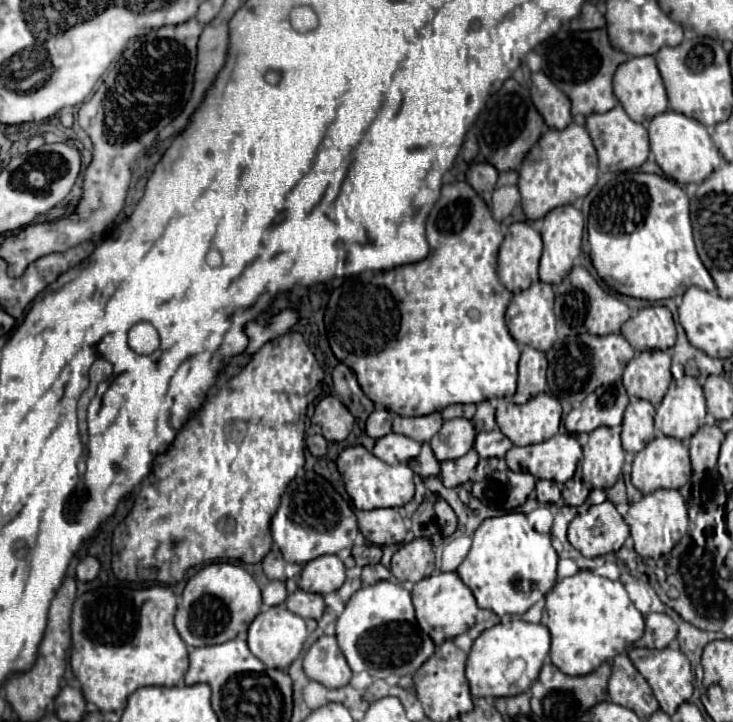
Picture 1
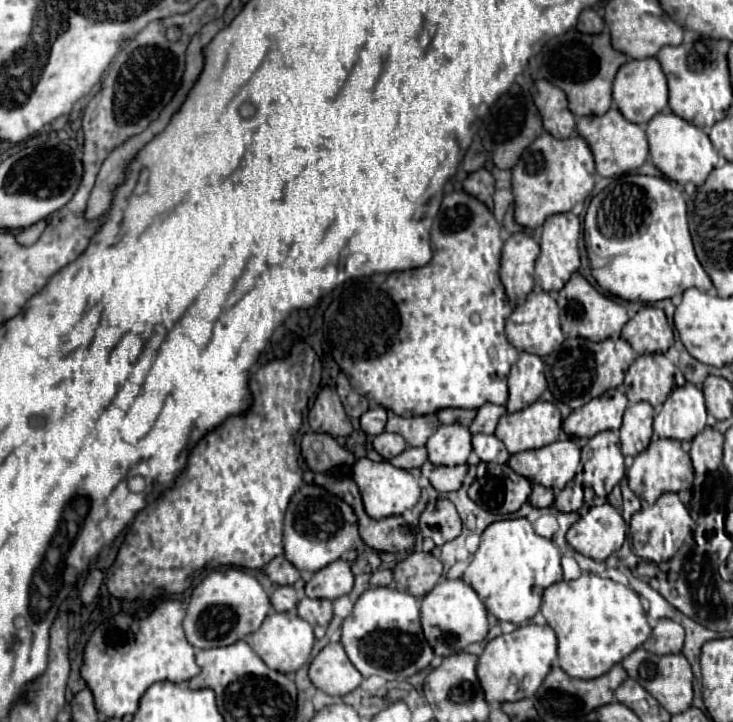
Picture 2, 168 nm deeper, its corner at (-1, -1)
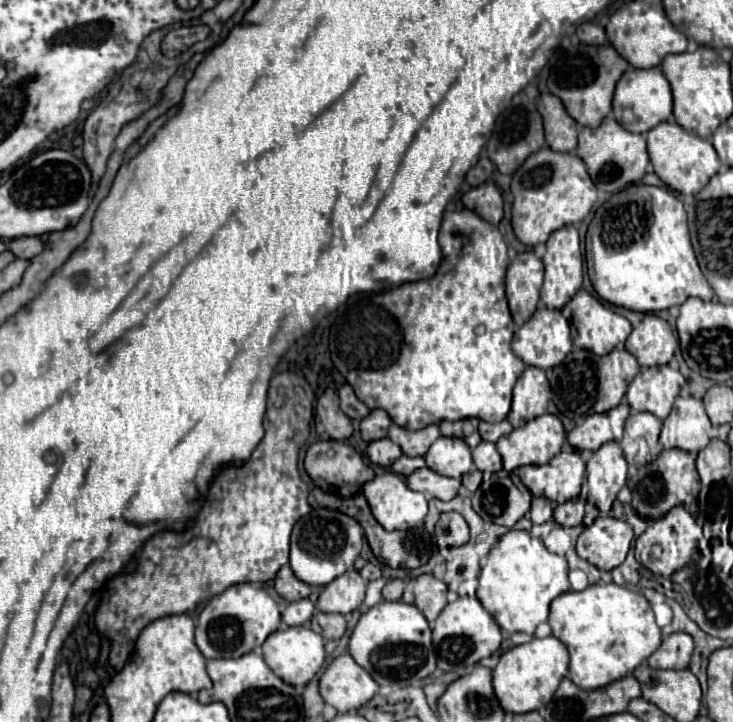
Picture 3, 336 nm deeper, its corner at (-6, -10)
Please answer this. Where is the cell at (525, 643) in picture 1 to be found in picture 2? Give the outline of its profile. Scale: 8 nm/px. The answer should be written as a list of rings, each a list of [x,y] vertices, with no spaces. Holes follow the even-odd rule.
[[[522,625],[510,635],[500,635],[492,639],[484,653],[478,659],[478,679],[486,693],[488,703],[504,703],[504,701],[520,701],[532,697],[542,685],[544,677],[552,669],[556,659],[556,633],[552,627],[544,625]]]

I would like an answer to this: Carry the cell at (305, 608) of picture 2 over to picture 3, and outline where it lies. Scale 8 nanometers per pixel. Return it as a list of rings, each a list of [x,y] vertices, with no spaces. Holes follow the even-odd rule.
[[[315,612],[311,618],[311,630],[321,634],[325,640],[339,640],[345,634],[345,618],[341,614]]]

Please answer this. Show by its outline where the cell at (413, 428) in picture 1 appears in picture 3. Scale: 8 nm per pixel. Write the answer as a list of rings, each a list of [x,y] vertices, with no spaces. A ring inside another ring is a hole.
[[[391,424],[389,426],[389,438],[401,446],[403,454],[407,456],[425,456],[429,446],[441,436],[439,432],[439,426],[437,424],[429,424],[427,428],[423,430],[415,430],[415,432],[409,432],[397,424]]]

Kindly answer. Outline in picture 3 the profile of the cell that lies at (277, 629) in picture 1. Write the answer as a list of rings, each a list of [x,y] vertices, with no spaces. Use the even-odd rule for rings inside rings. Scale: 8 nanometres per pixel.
[[[291,626],[285,630],[277,630],[275,634],[267,636],[267,642],[263,642],[261,652],[267,662],[267,666],[283,678],[283,682],[291,686],[305,686],[323,666],[325,662],[325,648],[323,648],[323,638],[315,634],[307,626]]]

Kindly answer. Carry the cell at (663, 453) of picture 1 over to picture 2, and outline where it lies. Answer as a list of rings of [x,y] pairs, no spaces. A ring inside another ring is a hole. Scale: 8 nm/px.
[[[656,439],[648,445],[646,451],[642,451],[640,455],[634,457],[632,467],[626,473],[628,477],[628,485],[634,491],[636,497],[644,499],[646,503],[654,503],[660,495],[664,493],[678,493],[684,489],[692,487],[692,479],[694,479],[694,469],[692,469],[692,461],[690,455],[682,449],[682,443],[676,439]]]

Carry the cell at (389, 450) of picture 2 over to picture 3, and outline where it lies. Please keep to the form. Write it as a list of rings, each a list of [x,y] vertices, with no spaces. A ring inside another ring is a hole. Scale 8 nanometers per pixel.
[[[389,438],[375,440],[367,446],[367,458],[373,464],[379,464],[379,466],[385,466],[385,468],[389,468],[401,454],[403,454],[401,448],[395,442],[391,442]]]

